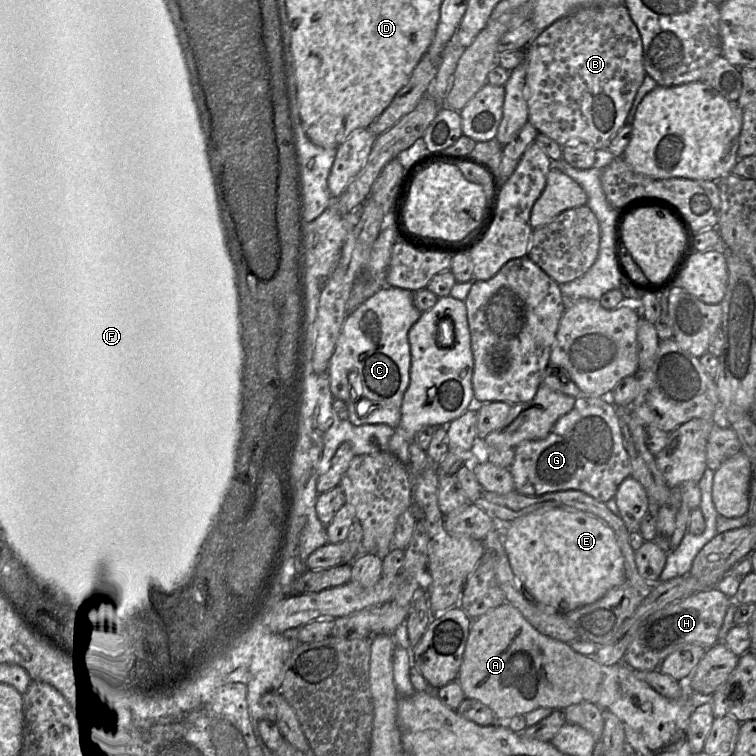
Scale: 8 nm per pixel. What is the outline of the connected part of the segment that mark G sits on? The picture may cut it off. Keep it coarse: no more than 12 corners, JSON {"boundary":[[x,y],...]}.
{"boundary":[[588,395],[515,447],[516,492],[607,503],[631,476],[616,406]]}

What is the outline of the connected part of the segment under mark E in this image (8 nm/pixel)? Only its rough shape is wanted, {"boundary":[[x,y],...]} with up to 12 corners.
{"boundary":[[535,510],[502,538],[527,596],[560,614],[624,581],[613,529]]}

